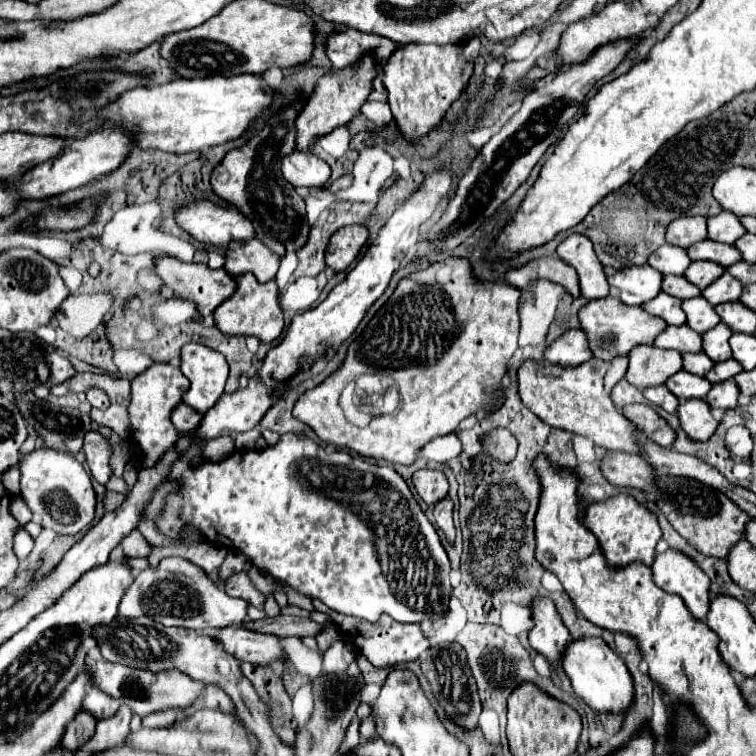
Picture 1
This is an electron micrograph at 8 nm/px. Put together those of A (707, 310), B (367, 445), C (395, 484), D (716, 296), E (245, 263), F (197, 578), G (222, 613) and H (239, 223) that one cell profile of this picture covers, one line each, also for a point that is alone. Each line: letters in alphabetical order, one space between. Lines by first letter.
A
B
C
D
E
F G
H

